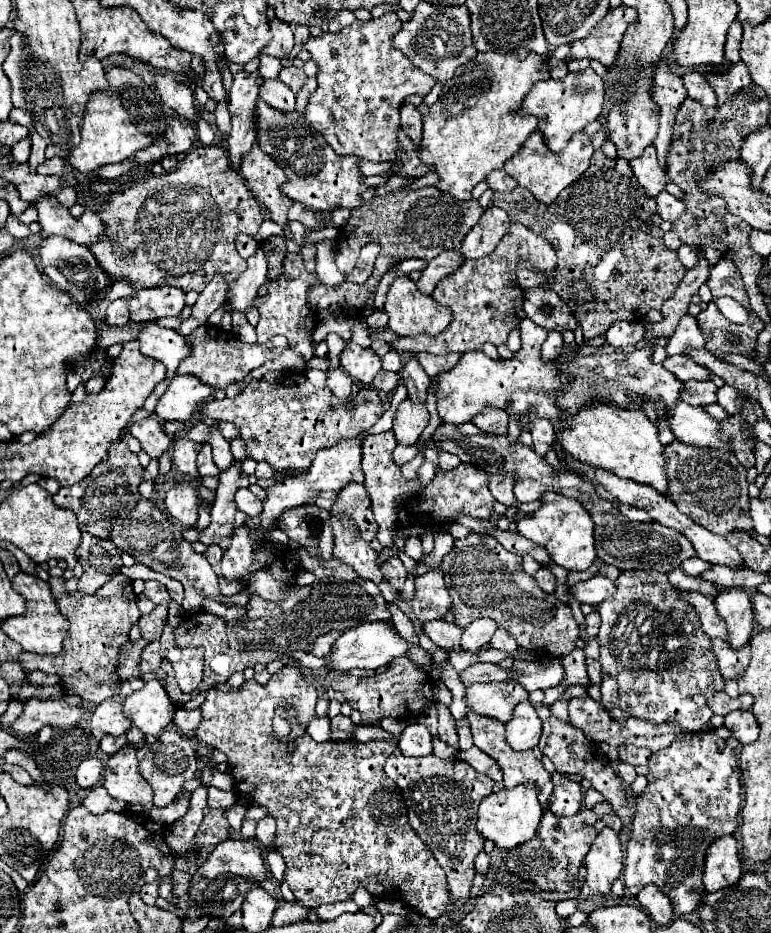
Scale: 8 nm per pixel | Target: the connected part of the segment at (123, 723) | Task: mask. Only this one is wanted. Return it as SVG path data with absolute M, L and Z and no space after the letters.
M124 681L120 695L110 697L110 699L102 701L102 705L94 707L94 713L90 719L90 729L92 729L92 735L96 735L96 739L102 739L106 735L120 737L132 725L128 721L128 717L122 713L124 697L130 693L132 693L132 685L130 685L130 681Z

